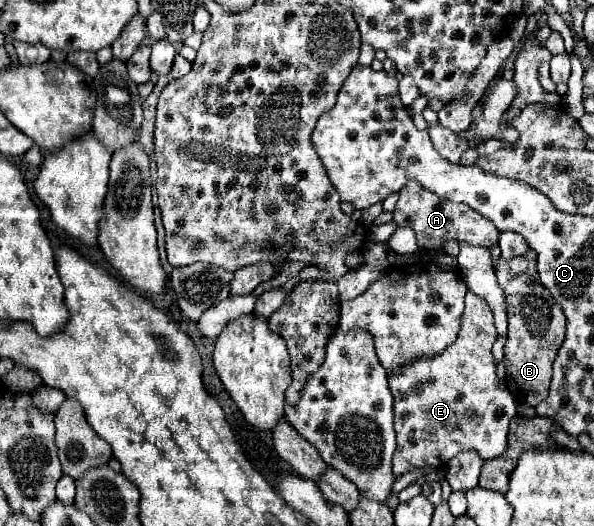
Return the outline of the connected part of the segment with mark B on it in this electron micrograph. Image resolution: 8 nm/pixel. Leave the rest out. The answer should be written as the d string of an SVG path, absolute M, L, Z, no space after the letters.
M525 256L513 260L499 260L495 276L505 292L509 334L505 344L505 382L515 400L527 406L537 406L547 398L551 382L551 366L557 350L565 338L565 314L553 300L551 292L539 282L537 266Z

